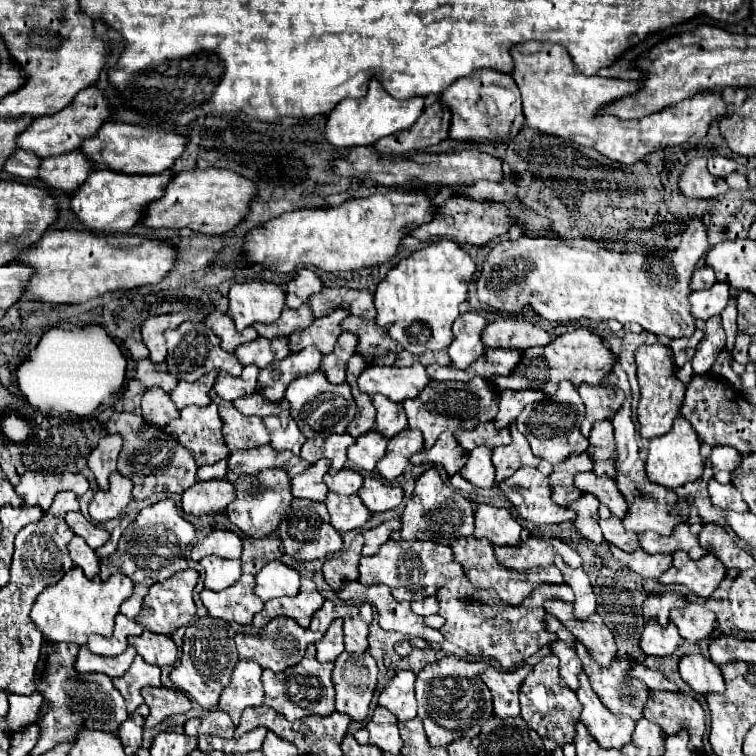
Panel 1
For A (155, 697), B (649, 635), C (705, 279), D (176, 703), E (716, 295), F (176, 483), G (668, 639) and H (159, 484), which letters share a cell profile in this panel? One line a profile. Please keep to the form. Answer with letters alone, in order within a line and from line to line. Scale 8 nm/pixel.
A D
B G
C
E
F H

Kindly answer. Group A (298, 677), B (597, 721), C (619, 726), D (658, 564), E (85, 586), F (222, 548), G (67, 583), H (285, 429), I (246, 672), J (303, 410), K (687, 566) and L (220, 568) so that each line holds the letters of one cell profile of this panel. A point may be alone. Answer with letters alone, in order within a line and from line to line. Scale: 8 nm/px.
A
B C
D
E G
F
H
I
J
K
L

